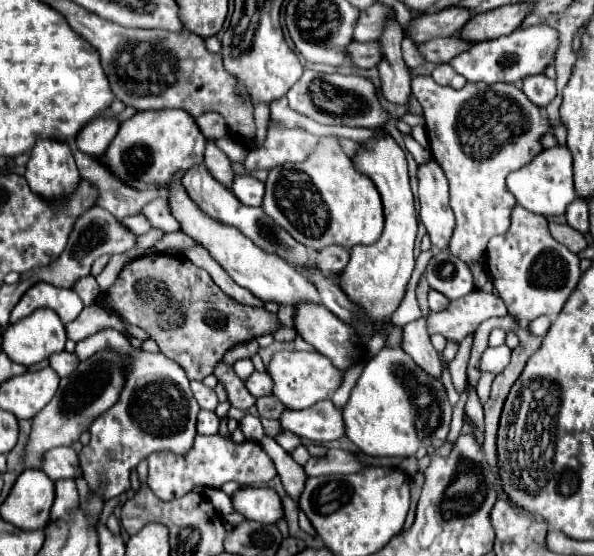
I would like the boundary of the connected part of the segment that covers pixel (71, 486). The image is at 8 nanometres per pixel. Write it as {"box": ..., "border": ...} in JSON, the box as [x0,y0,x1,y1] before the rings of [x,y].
{"box":[50,479,78,521],"border":[[[62,479],[62,481],[54,481],[56,483],[56,499],[54,499],[54,505],[52,505],[52,513],[50,513],[50,519],[52,521],[62,521],[66,517],[66,513],[76,505],[78,501],[78,489],[76,489],[76,483],[70,479]]]}

